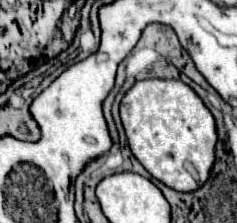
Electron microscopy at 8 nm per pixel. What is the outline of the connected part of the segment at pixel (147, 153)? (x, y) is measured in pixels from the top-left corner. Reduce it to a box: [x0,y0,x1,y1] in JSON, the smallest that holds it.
[119,79,215,191]

